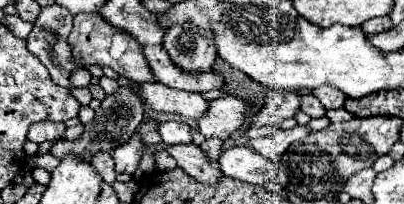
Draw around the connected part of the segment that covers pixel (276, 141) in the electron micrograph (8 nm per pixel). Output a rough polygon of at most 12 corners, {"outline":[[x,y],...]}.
{"outline":[[308,126],[276,130],[248,146],[270,160],[310,134]]}

